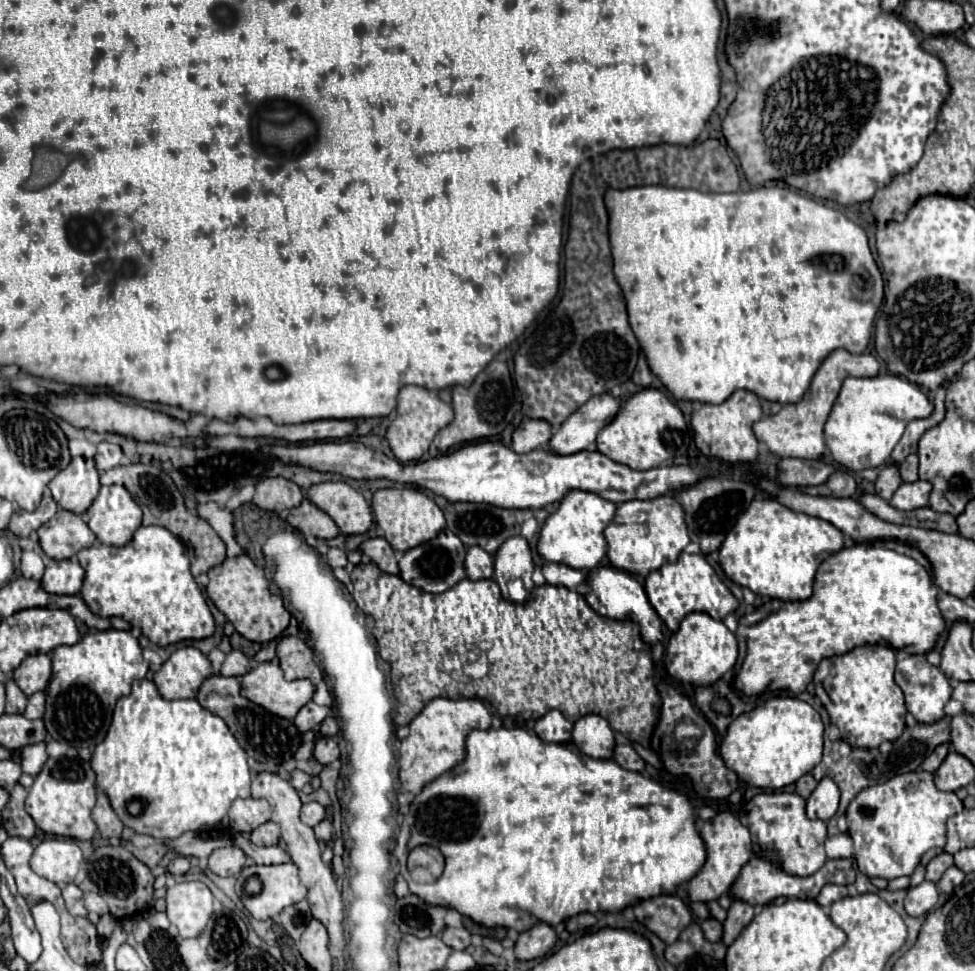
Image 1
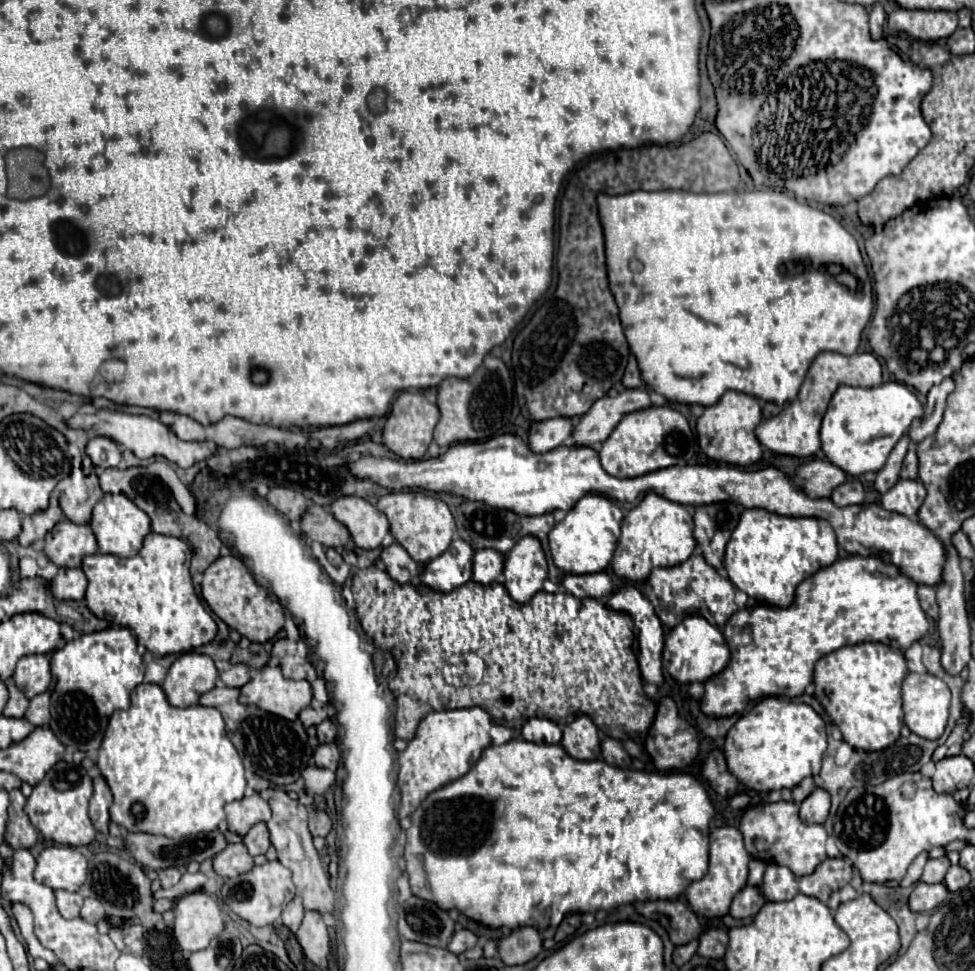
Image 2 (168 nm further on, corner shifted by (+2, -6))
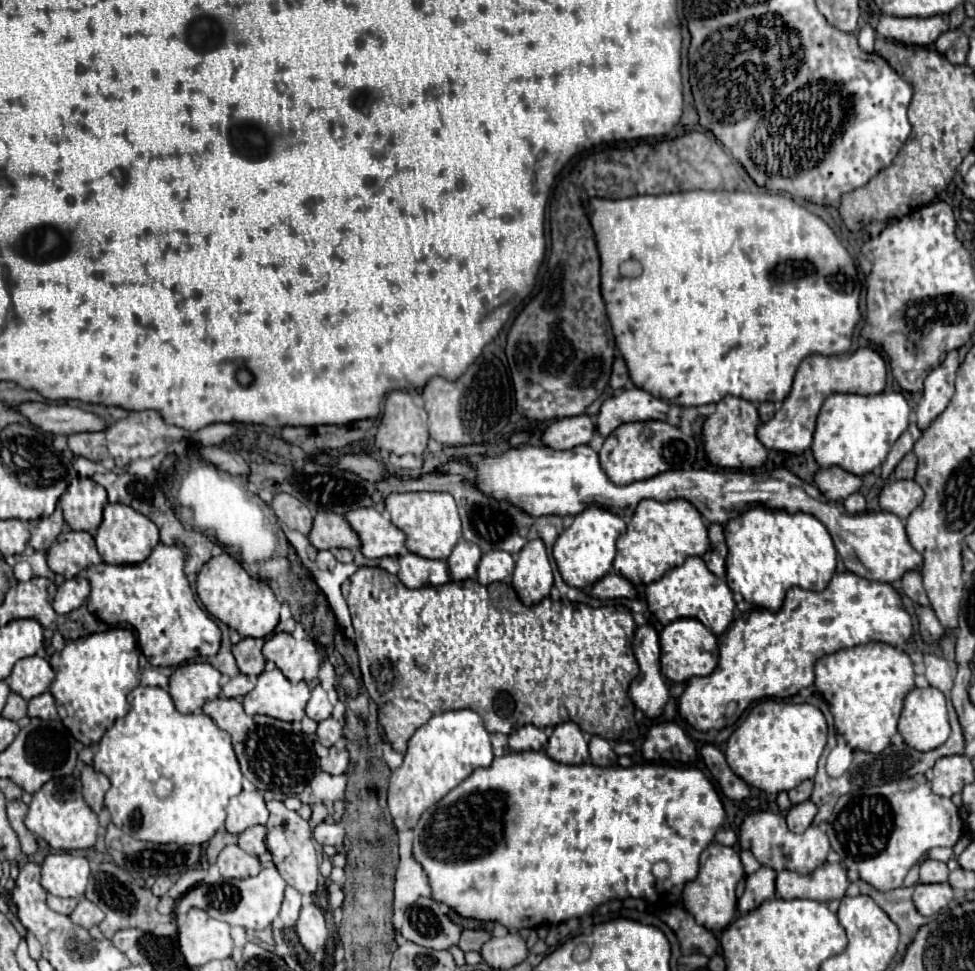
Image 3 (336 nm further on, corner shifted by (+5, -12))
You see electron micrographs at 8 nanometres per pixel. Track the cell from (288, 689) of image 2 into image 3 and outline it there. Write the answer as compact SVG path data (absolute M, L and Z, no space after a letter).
M280 669L264 671L256 687L244 695L242 705L248 715L268 715L280 721L300 721L310 699L310 689L304 681L292 685Z

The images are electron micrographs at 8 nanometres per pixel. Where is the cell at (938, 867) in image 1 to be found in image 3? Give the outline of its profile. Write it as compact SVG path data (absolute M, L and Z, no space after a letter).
M924 861L920 865L920 883L944 883L948 875L950 871L942 861Z

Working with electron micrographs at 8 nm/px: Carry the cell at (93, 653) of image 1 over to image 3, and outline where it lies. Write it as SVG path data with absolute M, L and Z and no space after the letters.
M108 629L104 633L92 633L68 641L60 653L50 657L50 665L56 673L50 693L56 699L64 727L76 741L88 747L96 745L112 721L128 713L130 705L126 697L140 685L138 645L134 633L128 629Z

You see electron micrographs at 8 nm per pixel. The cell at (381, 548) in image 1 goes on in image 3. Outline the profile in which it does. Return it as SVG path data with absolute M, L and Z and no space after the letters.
M406 551L396 557L396 563L400 565L400 571L396 573L396 577L408 589L444 585L450 581L446 561L432 561L432 559L424 559L420 555Z

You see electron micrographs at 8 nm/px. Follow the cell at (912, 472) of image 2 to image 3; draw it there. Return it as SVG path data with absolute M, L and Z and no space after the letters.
M908 453L896 467L894 471L894 477L896 479L914 479L914 473L916 473L916 455L914 453Z

